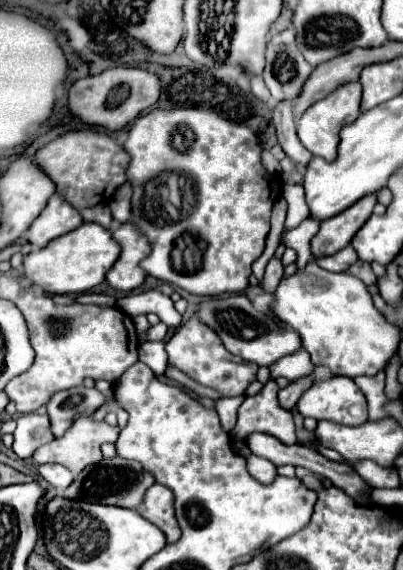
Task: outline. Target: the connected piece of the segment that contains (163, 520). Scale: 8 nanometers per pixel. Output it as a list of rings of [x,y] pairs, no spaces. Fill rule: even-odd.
[[[154,484],[144,498],[144,504],[138,508],[146,520],[156,524],[168,538],[168,544],[180,538],[180,526],[174,518],[174,494],[162,484]]]

